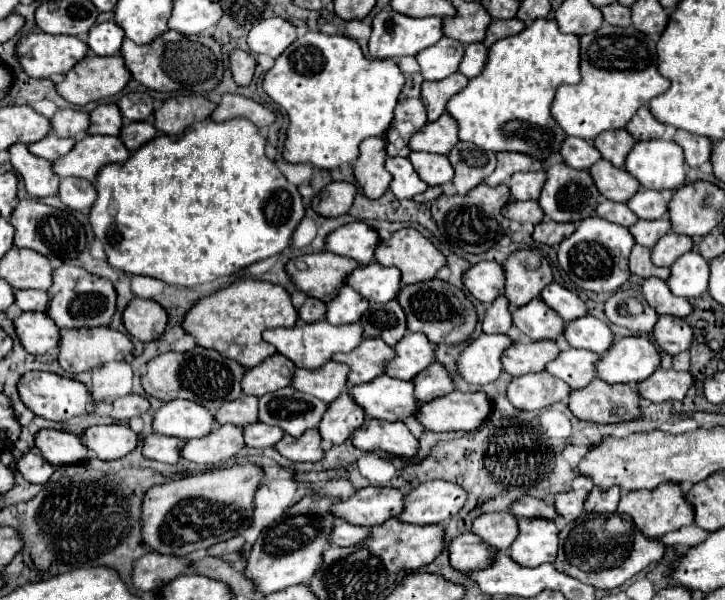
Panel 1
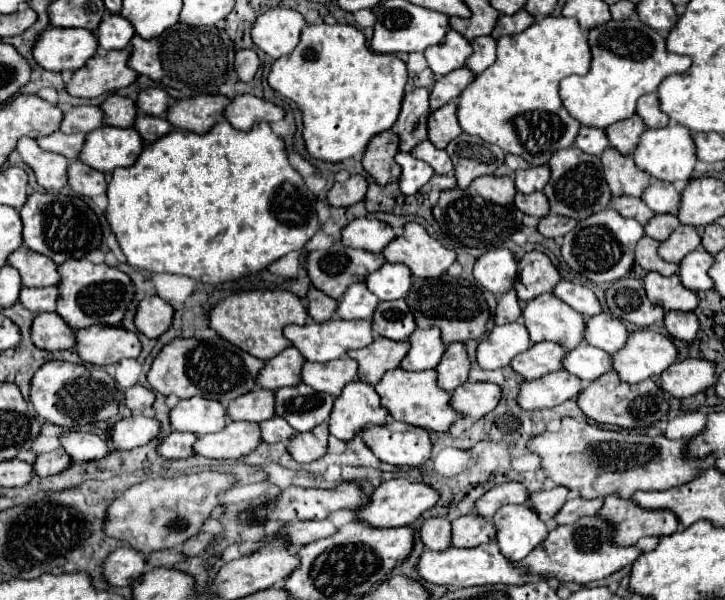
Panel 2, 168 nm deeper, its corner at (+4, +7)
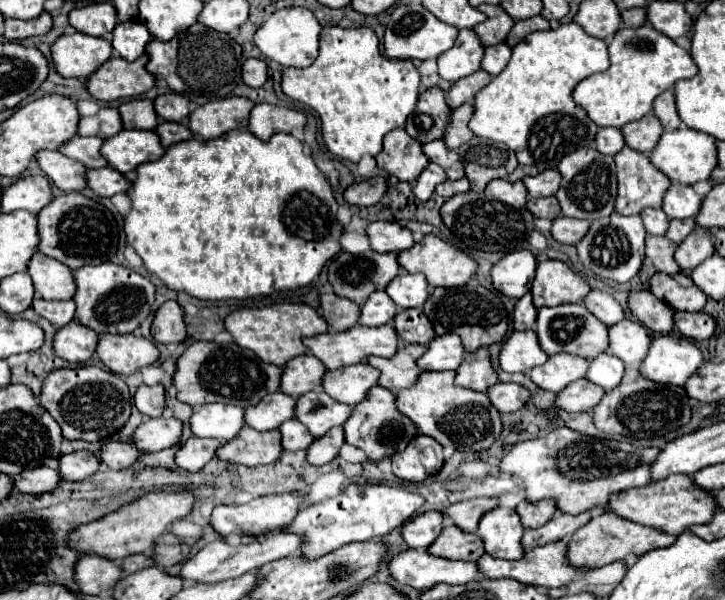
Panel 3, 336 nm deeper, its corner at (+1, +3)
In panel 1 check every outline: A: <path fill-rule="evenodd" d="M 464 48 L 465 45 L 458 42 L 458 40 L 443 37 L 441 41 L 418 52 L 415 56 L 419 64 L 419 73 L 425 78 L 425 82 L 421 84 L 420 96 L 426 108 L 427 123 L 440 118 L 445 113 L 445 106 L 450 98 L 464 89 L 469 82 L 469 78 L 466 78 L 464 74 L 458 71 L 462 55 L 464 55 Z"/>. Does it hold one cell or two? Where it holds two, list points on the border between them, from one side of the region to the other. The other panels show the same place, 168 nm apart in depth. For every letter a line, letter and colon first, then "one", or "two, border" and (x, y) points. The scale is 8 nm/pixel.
A: two, border (457, 71), (441, 79), (425, 81)

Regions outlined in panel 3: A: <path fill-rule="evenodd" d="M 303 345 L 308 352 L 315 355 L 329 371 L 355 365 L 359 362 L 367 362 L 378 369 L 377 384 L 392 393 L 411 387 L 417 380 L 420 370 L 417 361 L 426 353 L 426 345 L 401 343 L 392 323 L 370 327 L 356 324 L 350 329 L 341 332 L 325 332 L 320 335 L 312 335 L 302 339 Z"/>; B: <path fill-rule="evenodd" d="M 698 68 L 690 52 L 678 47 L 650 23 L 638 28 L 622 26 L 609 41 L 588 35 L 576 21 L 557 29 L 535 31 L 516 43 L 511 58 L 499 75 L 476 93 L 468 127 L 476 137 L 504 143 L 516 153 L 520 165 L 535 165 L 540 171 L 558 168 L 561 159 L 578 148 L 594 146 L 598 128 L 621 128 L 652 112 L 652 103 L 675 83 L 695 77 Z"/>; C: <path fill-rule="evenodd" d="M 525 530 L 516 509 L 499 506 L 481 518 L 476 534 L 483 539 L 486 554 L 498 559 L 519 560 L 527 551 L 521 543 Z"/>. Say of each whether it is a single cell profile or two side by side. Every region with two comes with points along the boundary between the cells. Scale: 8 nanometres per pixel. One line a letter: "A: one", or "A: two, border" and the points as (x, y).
A: two, border (400, 342), (391, 356), (370, 355), (364, 360)
B: two, border (608, 41), (609, 64), (606, 69), (584, 78), (571, 94), (598, 127)
C: one

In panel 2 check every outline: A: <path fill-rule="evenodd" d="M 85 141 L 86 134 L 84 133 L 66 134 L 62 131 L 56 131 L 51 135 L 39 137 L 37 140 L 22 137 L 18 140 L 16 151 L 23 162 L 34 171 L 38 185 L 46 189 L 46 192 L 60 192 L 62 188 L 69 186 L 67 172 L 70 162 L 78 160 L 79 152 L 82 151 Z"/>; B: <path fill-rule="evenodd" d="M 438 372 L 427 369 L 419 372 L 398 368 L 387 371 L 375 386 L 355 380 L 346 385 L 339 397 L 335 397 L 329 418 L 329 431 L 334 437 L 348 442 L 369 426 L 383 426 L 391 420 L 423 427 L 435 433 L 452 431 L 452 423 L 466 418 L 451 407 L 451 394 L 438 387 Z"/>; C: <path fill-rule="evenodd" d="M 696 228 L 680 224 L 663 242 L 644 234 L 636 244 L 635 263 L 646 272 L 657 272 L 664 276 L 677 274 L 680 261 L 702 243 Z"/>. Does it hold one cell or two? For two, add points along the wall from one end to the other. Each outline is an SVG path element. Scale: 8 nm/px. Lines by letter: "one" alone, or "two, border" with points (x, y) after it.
A: two, border (37, 140), (37, 144), (42, 148), (57, 152), (71, 161)
B: two, border (375, 386), (378, 398), (391, 419)
C: two, border (660, 242), (657, 253), (665, 260), (678, 264)

